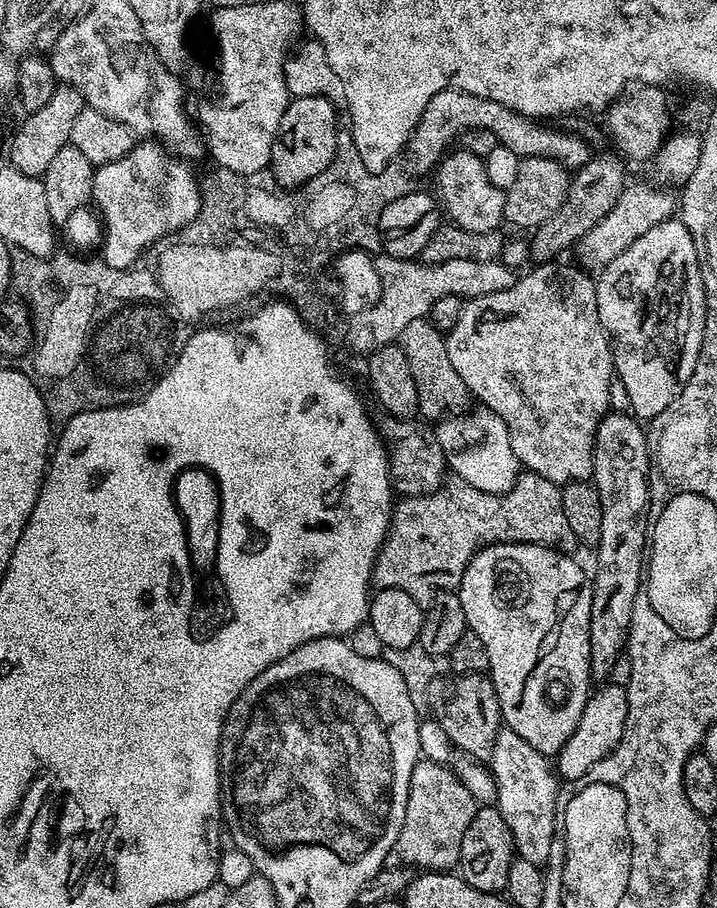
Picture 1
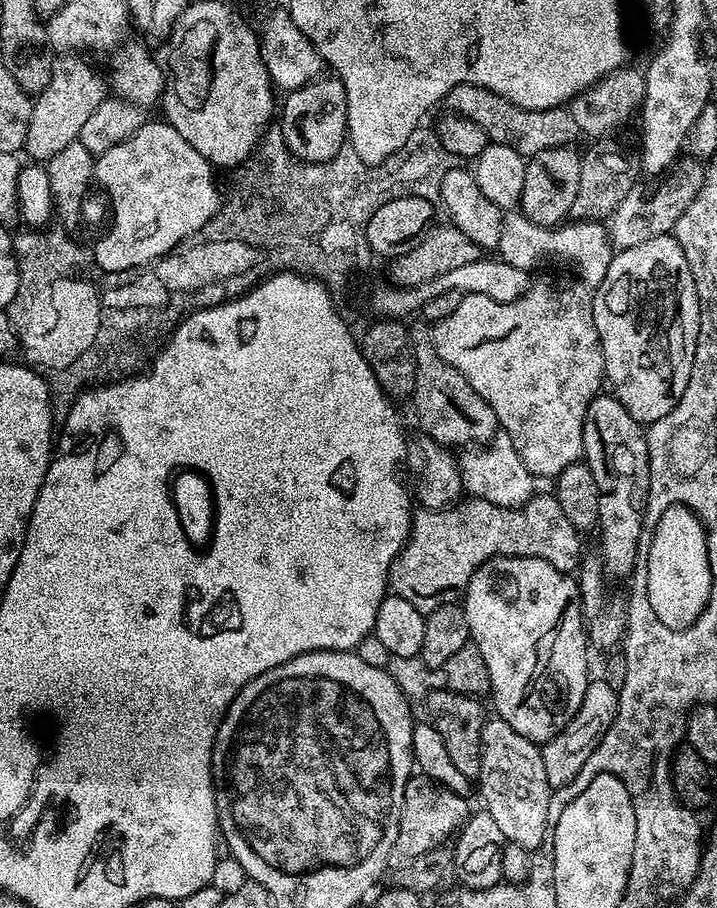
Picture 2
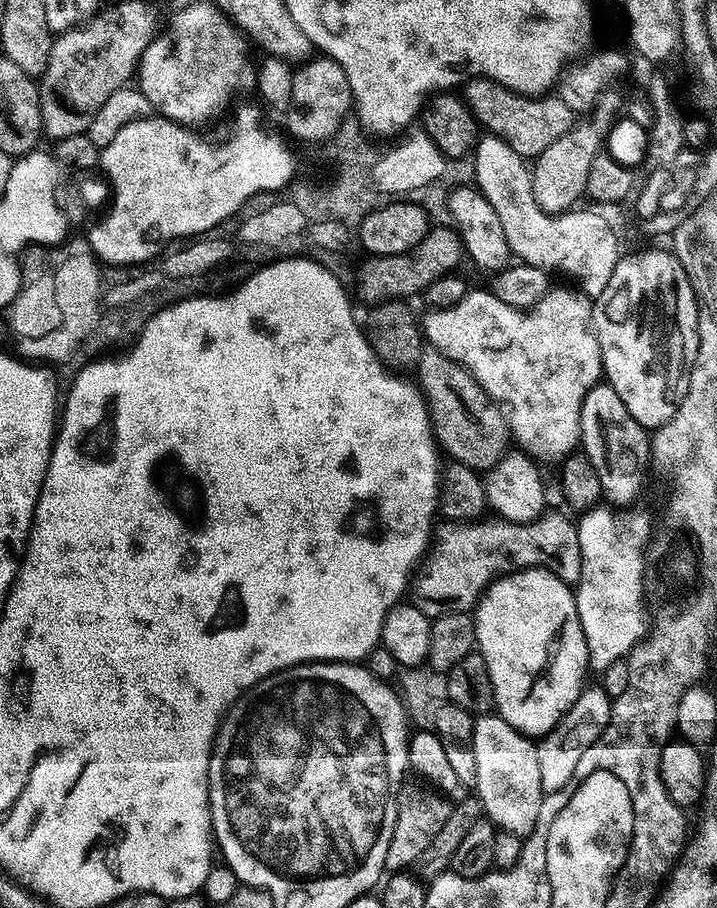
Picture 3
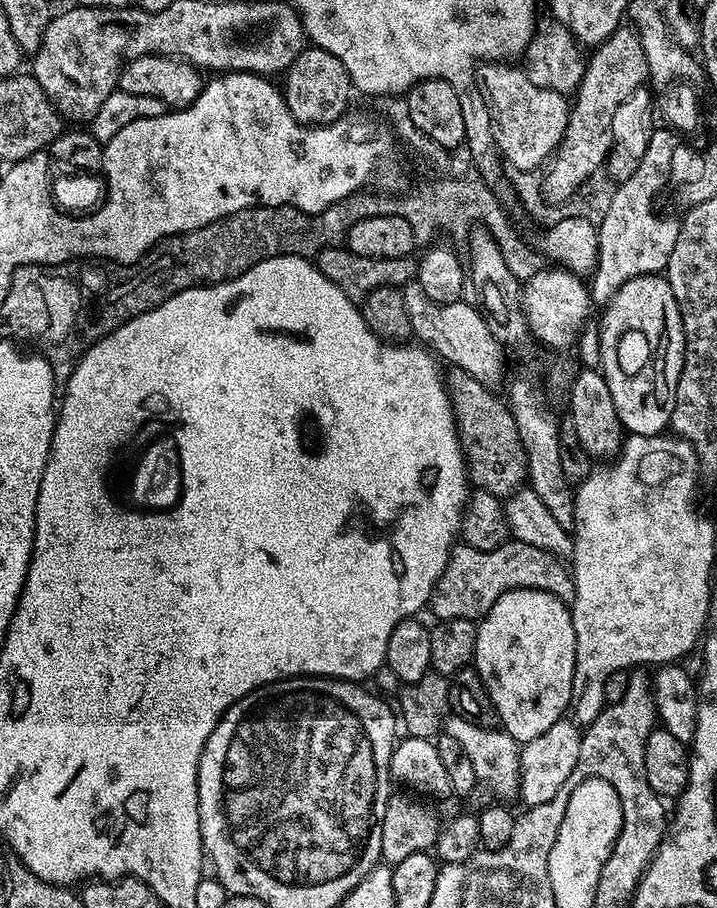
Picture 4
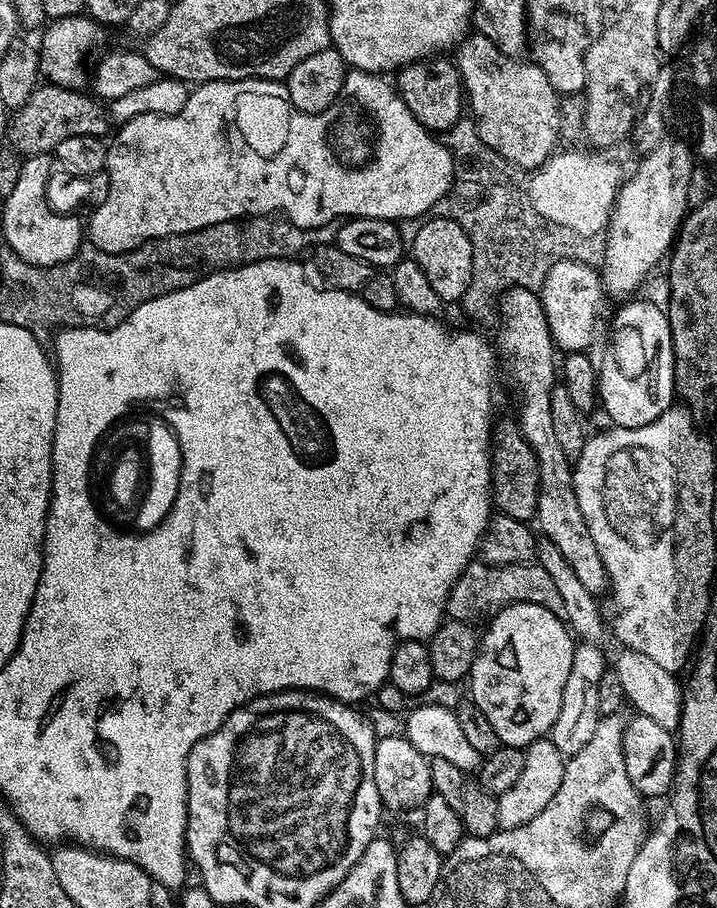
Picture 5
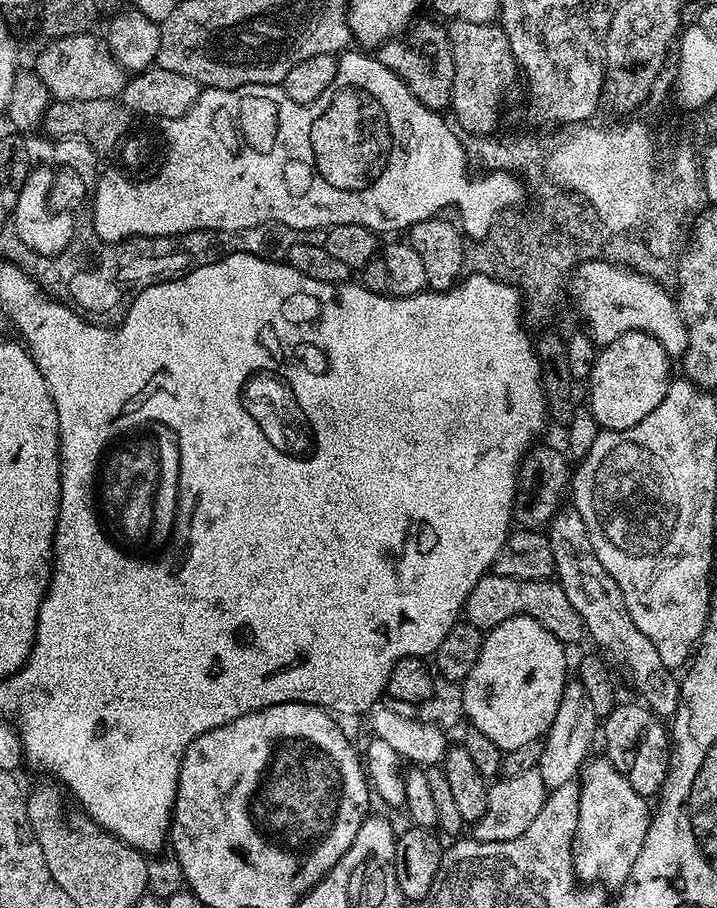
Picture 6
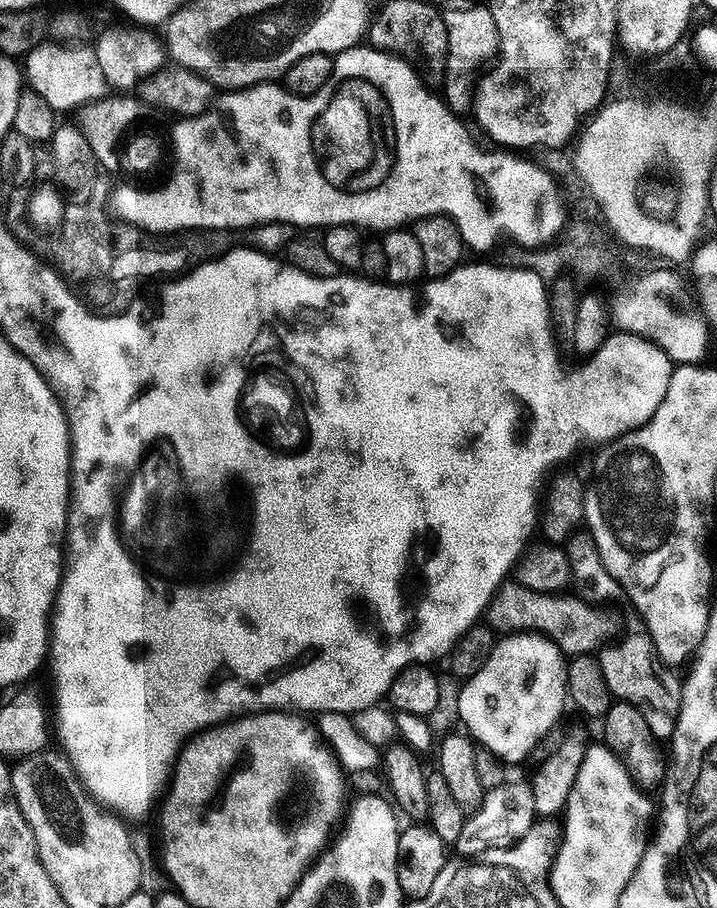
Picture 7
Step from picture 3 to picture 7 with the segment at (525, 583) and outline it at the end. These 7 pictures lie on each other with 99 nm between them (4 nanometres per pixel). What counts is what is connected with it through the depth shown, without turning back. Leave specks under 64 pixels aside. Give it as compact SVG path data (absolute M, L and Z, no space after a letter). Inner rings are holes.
M517 632L497 639L490 658L486 658L486 666L482 666L478 674L463 681L458 698L459 723L465 724L463 727L467 735L471 736L483 751L492 752L499 760L504 761L505 765L512 766L524 759L527 761L546 730L561 723L560 715L564 712L568 695L565 667L564 653L552 640L547 640L544 636L537 636L533 632Z

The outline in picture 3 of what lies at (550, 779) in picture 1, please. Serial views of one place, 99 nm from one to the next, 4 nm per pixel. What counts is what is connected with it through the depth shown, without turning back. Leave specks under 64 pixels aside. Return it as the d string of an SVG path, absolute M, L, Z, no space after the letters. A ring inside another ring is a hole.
M484 714L473 723L472 749L476 763L475 795L479 796L484 815L497 829L512 832L525 837L538 822L538 810L542 806L546 793L542 790L542 778L538 775L538 756L536 744L529 737L511 728L498 714Z

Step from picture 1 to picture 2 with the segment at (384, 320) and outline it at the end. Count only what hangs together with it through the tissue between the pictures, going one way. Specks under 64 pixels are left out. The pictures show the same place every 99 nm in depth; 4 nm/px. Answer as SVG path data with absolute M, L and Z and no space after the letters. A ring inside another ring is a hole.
M481 258L469 262L467 266L457 266L454 270L449 270L446 274L425 284L420 284L416 288L388 286L388 289L380 297L375 297L374 312L380 318L406 318L404 316L410 315L411 312L419 313L423 309L424 303L430 298L434 298L434 294L442 294L446 290L458 290L465 296L482 294L486 298L494 298L494 302L505 304L514 302L523 292L527 292L529 283L530 276L527 271L510 266L499 258L493 258L493 260Z

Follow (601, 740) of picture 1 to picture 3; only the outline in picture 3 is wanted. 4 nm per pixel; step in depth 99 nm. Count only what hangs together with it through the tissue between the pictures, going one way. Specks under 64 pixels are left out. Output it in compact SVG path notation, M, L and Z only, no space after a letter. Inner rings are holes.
M600 686L585 687L580 696L566 710L566 714L560 719L547 734L539 737L536 744L538 756L538 775L542 778L542 790L546 794L563 793L566 782L572 780L574 766L582 759L582 754L604 733L608 725L608 719L612 713L612 700L608 698Z

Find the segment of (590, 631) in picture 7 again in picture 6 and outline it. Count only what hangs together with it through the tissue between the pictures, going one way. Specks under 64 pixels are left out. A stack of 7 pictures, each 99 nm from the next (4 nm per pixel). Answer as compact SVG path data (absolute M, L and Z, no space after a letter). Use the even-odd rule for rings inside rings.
M485 574L470 590L462 616L467 623L481 630L496 628L502 622L506 622L506 618L529 616L539 624L544 624L546 630L550 630L550 634L554 634L554 638L558 638L565 646L576 644L586 636L586 629L578 610L570 606L570 598L566 598L562 586L555 579L519 580Z

